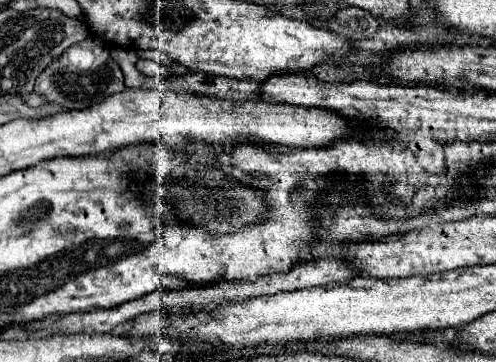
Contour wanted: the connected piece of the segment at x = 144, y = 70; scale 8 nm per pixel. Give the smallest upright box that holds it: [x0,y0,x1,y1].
[135,58,171,76]

